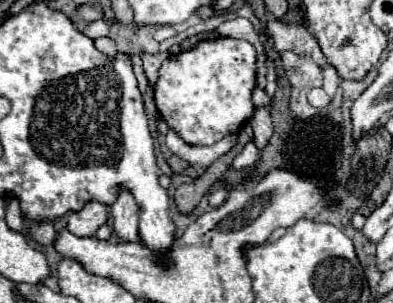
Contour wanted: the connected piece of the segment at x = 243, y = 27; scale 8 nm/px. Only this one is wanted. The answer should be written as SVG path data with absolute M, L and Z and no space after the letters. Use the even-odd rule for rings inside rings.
M235 18L235 20L225 20L219 28L217 28L219 36L223 38L243 38L249 40L255 50L257 50L257 86L265 88L265 74L267 74L267 54L265 54L265 46L261 42L259 32L255 30L255 26L247 20L247 18Z

